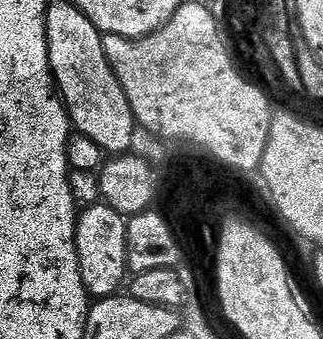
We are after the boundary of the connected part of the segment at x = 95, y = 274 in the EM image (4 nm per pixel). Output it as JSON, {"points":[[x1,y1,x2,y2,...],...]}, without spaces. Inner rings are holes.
{"points":[[106,204,88,205,87,211,78,215,75,223,75,243,77,244,77,256,83,283,88,295,92,299,109,298,120,293,119,285,126,283,129,278,127,264,127,218,118,214,113,207]]}

